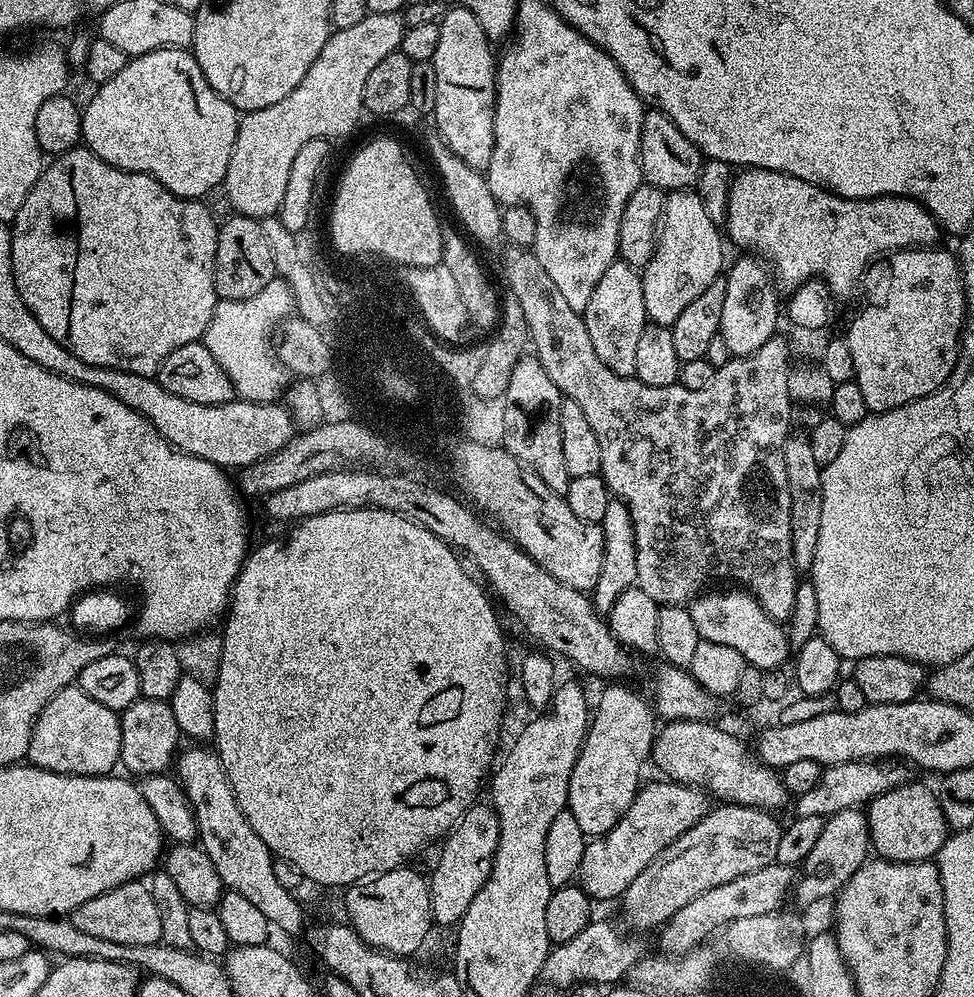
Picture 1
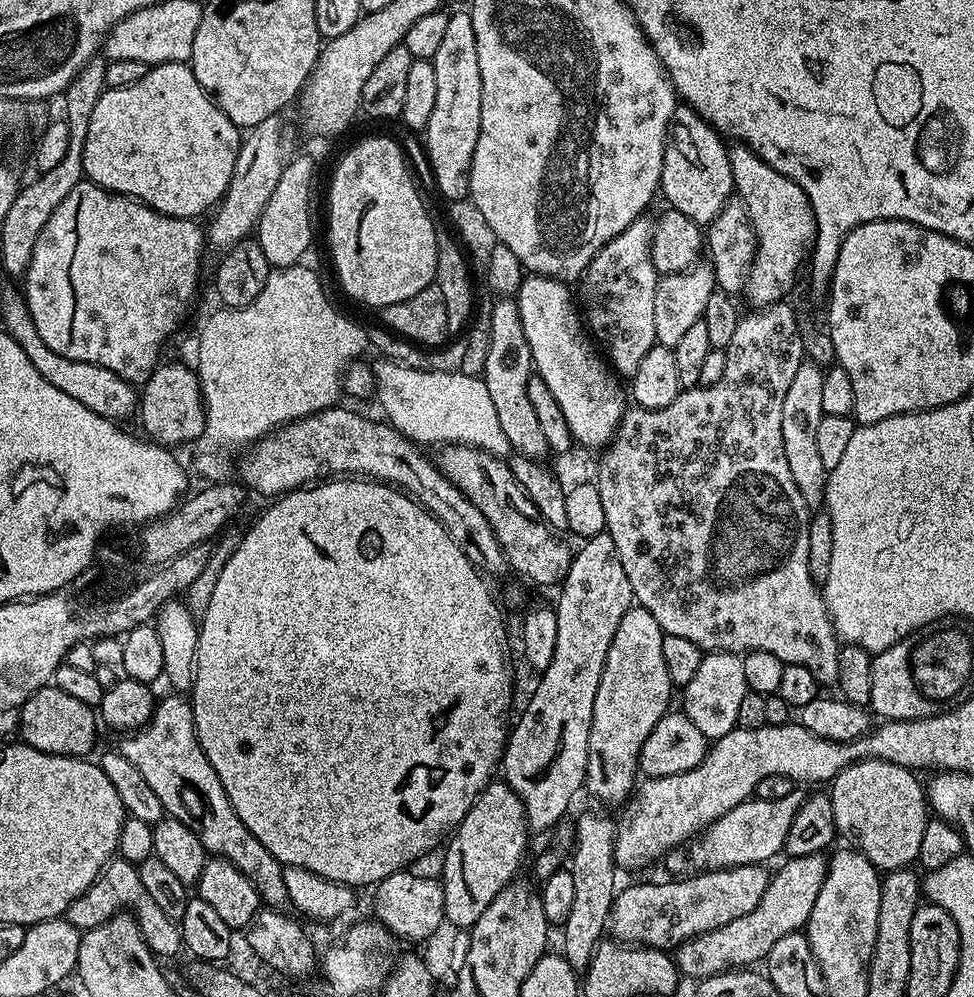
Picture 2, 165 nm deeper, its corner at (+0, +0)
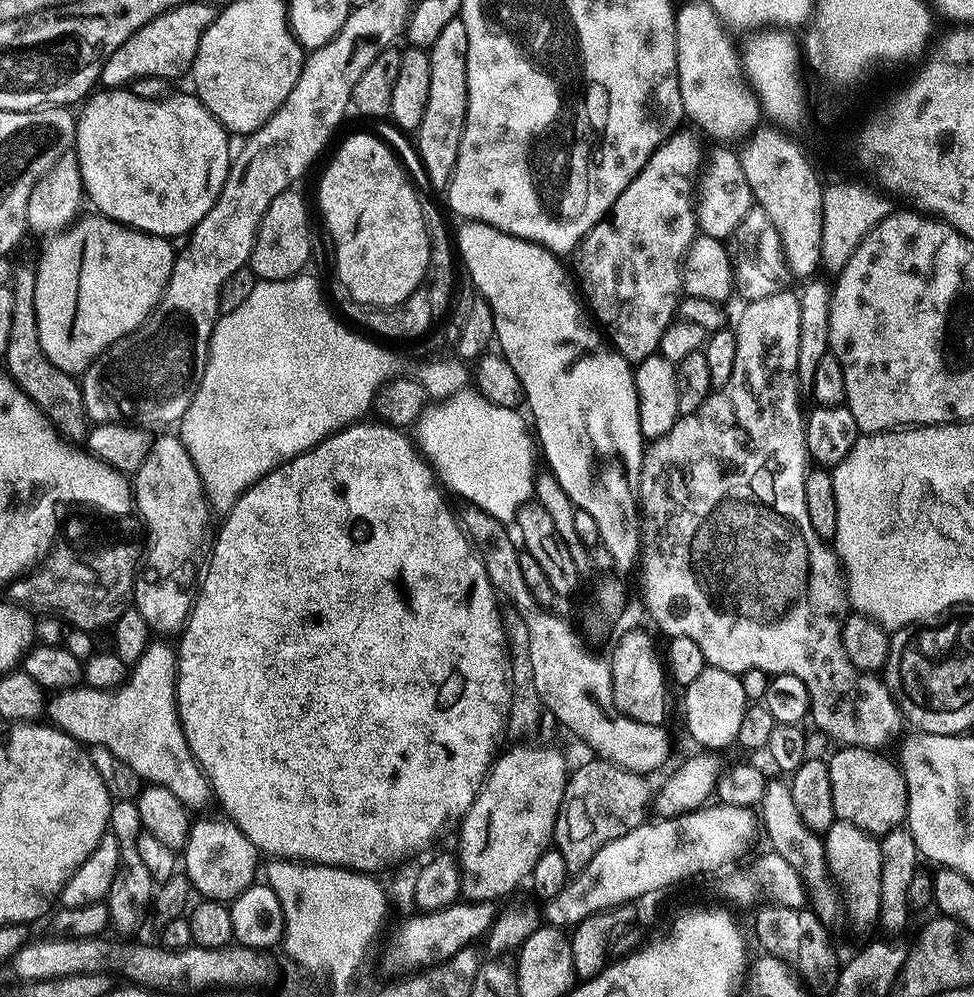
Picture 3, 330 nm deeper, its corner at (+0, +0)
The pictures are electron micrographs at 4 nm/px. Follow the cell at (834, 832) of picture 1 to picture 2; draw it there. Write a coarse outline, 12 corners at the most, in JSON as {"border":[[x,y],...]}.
{"border":[[821,853],[789,857],[761,902],[675,949],[701,980],[763,961],[807,925],[826,872]]}

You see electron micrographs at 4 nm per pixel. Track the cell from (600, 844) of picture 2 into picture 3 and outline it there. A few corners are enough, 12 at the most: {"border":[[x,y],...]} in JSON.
{"border":[[592,758],[556,819],[569,873],[645,823],[645,777]]}

